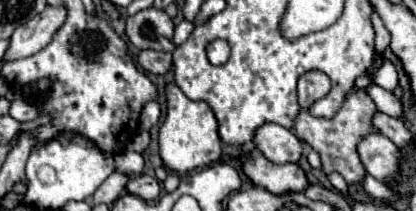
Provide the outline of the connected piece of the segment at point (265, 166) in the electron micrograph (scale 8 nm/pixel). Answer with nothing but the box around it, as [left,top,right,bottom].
[240,149,308,195]

